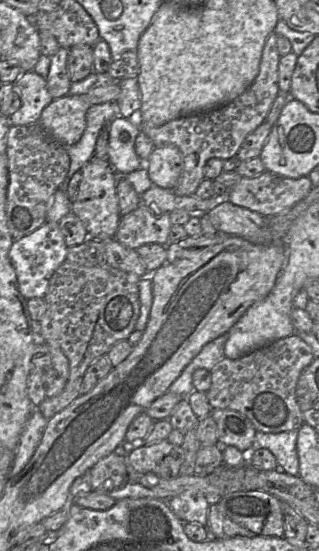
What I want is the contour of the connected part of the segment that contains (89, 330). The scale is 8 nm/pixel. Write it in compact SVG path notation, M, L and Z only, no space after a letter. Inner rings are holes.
M66 260L49 281L45 300L47 311L38 323L38 336L48 346L59 347L69 360L69 377L63 391L55 397L46 397L35 409L49 420L70 405L79 395L82 381L89 366L99 357L107 355L119 341L129 338L135 330L140 314L139 280L135 274L126 273L105 263L87 267Z

